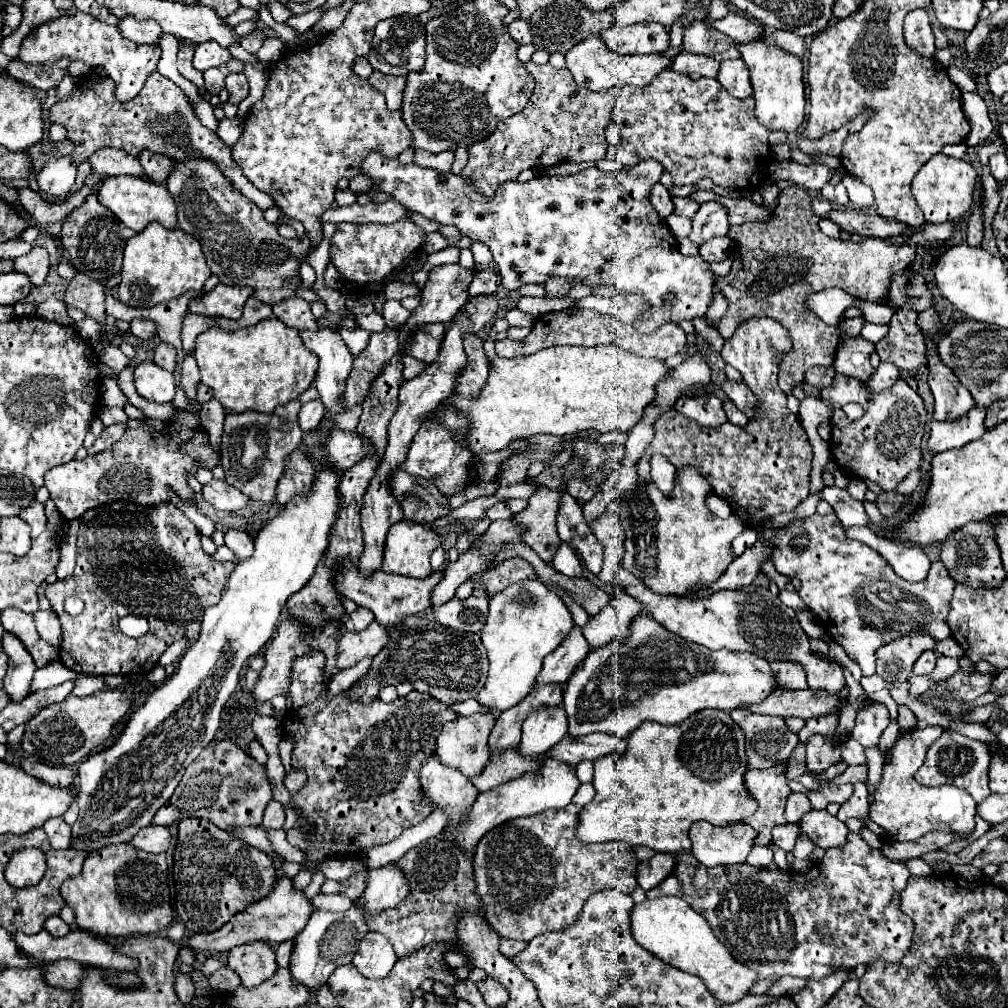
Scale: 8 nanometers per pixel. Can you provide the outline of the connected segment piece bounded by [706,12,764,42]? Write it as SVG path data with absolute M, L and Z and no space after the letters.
M728 12L728 16L724 16L722 20L712 20L712 18L706 18L708 26L720 30L722 34L730 36L734 42L748 42L748 40L758 40L764 30L760 24L748 20L746 16L742 14L736 14L736 12Z

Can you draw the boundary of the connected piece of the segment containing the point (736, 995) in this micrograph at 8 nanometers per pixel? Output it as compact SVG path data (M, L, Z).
M674 896L644 900L642 904L636 904L632 908L630 918L632 936L642 948L652 952L662 962L668 962L674 968L682 968L684 972L698 976L708 992L712 992L712 996L716 996L716 1000L720 1000L722 1004L734 1004L742 1000L756 984L758 974L734 960L728 948L714 936L704 916L696 914L696 910L692 910L686 900Z

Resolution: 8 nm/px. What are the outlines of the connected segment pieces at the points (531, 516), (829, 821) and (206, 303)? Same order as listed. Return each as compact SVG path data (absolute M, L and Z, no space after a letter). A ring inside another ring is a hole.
M526 476L524 482L528 482L530 486L538 488L538 490L530 496L528 508L524 512L516 514L512 520L522 530L522 540L544 562L550 562L552 556L556 554L556 548L562 542L556 532L556 512L558 512L560 496L564 494L564 490L562 492L548 490L548 488L536 484L530 476Z
M810 810L804 814L802 832L820 848L838 848L846 844L848 828L844 822L840 822L836 816L828 814L826 810Z
M218 284L210 294L190 300L188 310L202 316L222 316L230 320L238 320L242 316L244 302L252 296L252 288L226 286Z

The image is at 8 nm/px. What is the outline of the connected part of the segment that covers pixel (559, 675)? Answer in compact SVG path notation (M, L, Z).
M574 626L572 632L568 632L564 642L560 644L560 648L556 648L556 652L546 656L544 668L536 682L538 684L544 684L544 682L562 682L564 684L572 676L572 672L580 666L580 662L586 658L588 652L590 652L590 648L582 636L582 630L578 626Z

